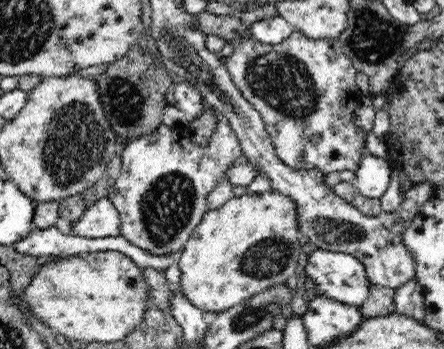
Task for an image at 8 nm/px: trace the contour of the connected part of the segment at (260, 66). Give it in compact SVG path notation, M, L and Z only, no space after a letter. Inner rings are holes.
M294 30L280 43L268 45L247 35L234 44L232 54L222 61L242 96L261 114L265 131L283 165L295 170L315 169L325 175L359 170L359 162L367 152L366 137L359 134L354 120L364 96L355 84L358 70L344 53L338 38L309 39L301 31Z

